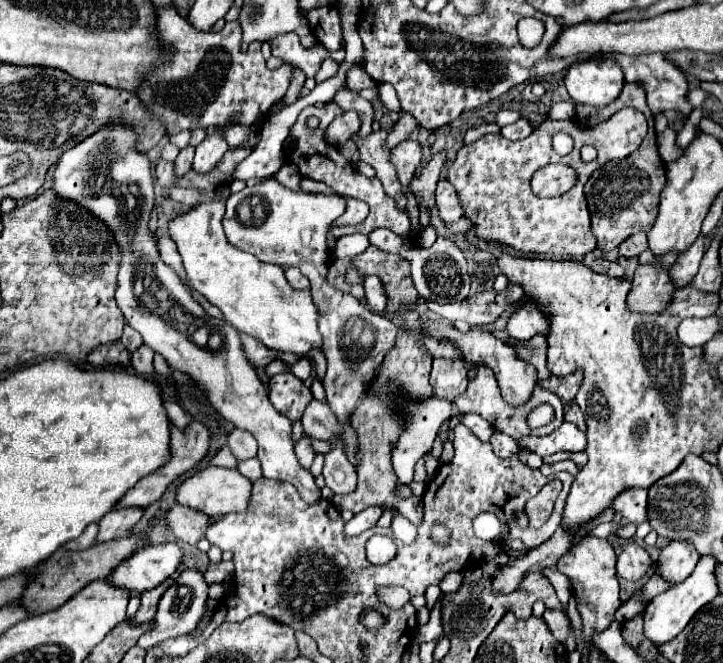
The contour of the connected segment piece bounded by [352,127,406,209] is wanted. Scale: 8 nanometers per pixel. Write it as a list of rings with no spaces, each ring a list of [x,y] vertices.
[[[380,127],[376,133],[368,135],[366,139],[358,139],[356,135],[352,137],[356,143],[358,143],[358,149],[360,149],[360,159],[370,163],[376,171],[376,177],[382,181],[384,185],[384,191],[396,199],[398,207],[404,209],[406,205],[406,197],[402,193],[402,187],[400,187],[400,181],[396,177],[396,169],[394,165],[390,165],[388,161],[388,153],[390,149],[384,149],[384,139],[386,139],[386,129]]]

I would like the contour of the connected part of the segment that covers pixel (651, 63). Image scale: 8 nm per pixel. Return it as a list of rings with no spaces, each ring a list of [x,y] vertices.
[[[606,53],[602,57],[616,59],[616,63],[624,71],[624,79],[628,83],[638,83],[644,87],[644,91],[648,95],[648,107],[654,115],[660,115],[666,109],[676,109],[676,111],[684,113],[686,117],[690,115],[692,107],[686,103],[686,91],[688,91],[686,77],[678,67],[674,67],[670,61],[666,61],[662,53],[650,53],[650,55],[638,55],[638,57],[630,57],[630,55],[622,55],[622,53]]]

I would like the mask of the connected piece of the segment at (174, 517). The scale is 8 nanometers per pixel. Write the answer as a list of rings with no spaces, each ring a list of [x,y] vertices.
[[[174,505],[166,513],[166,521],[178,539],[192,543],[192,545],[196,545],[200,539],[204,539],[208,525],[210,525],[208,515],[202,515],[194,509],[182,507],[182,505]]]

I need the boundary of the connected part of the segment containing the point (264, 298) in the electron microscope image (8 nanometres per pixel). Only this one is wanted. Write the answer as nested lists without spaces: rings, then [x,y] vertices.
[[[208,201],[192,207],[190,211],[176,215],[174,219],[168,221],[168,233],[170,239],[174,239],[178,253],[182,257],[182,265],[186,269],[186,279],[188,285],[204,295],[212,305],[216,305],[224,319],[238,329],[240,333],[246,333],[260,343],[264,343],[268,349],[278,349],[278,351],[292,351],[302,357],[308,357],[308,351],[312,347],[322,347],[322,337],[316,327],[316,307],[312,303],[310,291],[296,291],[288,285],[284,277],[284,269],[278,265],[262,263],[250,253],[242,253],[236,247],[232,247],[222,231],[222,215],[224,215],[224,201]]]

